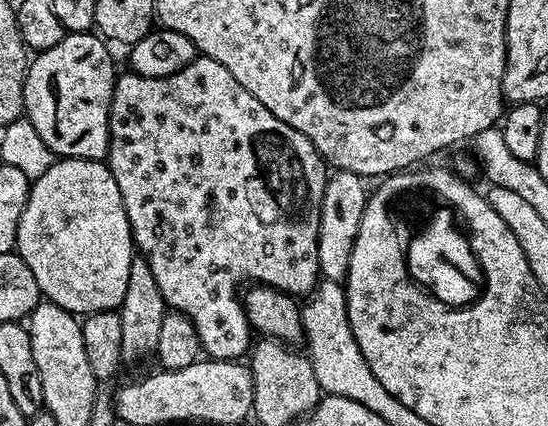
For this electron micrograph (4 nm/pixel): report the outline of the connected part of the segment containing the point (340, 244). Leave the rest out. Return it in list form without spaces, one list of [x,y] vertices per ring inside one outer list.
[[[337,170],[329,174],[324,190],[318,233],[318,261],[321,276],[335,283],[343,284],[348,277],[350,253],[354,253],[354,241],[358,237],[370,194],[369,188],[364,188],[364,183],[365,180],[353,171]]]

